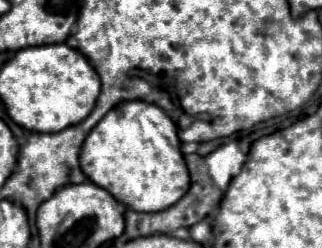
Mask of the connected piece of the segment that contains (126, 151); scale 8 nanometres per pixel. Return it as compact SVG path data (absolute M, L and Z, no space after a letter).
M118 103L88 133L80 153L80 167L92 183L104 187L126 207L140 213L162 211L176 203L190 187L190 175L176 131L172 119L154 103Z

